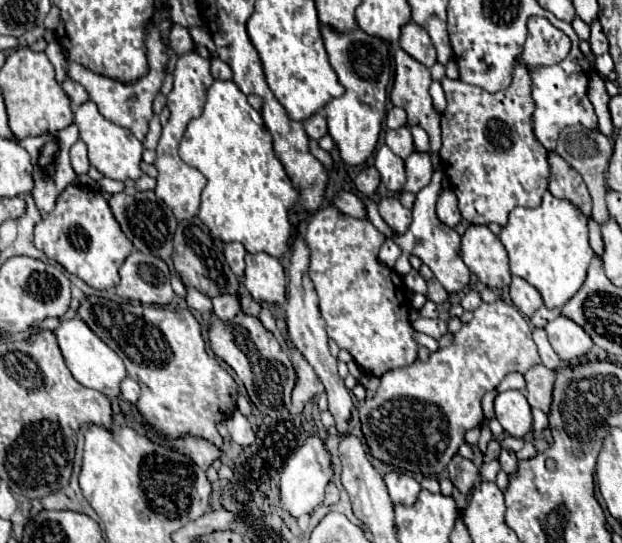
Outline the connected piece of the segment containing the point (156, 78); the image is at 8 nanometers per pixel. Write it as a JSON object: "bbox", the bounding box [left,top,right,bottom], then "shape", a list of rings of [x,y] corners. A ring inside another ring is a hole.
{"bbox":[67,19,167,141],"shape":[[[155,19],[147,23],[147,57],[149,57],[149,73],[133,85],[117,83],[113,79],[107,79],[103,75],[93,73],[93,71],[77,65],[77,63],[69,63],[69,71],[67,71],[73,81],[81,83],[87,89],[89,99],[99,107],[99,111],[105,119],[109,119],[109,121],[113,121],[121,127],[127,127],[139,141],[143,141],[145,135],[147,135],[147,123],[153,117],[151,105],[153,105],[155,95],[161,91],[161,85],[163,85],[163,79],[165,79],[163,67],[167,63],[167,51],[161,43],[161,33],[159,33],[159,27],[155,25]]]}

